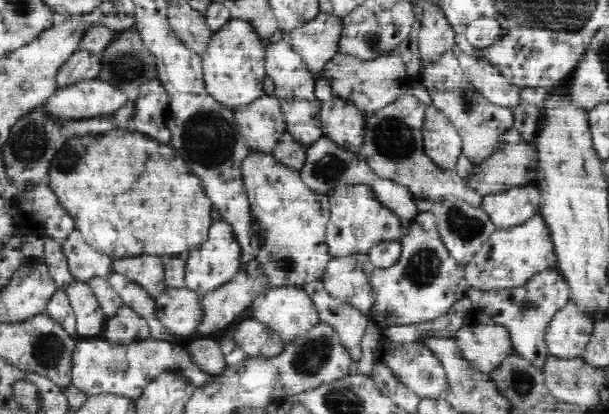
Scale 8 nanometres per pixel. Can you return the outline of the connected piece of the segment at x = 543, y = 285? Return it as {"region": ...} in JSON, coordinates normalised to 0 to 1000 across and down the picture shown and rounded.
{"region":[[[897,650],[877,664],[864,686],[829,700],[795,703],[765,693],[762,713],[772,725],[777,754],[801,763],[808,780],[834,800],[844,857],[870,874],[892,901],[901,855],[895,833],[895,807],[903,773],[936,729],[936,700],[913,650]]]}

